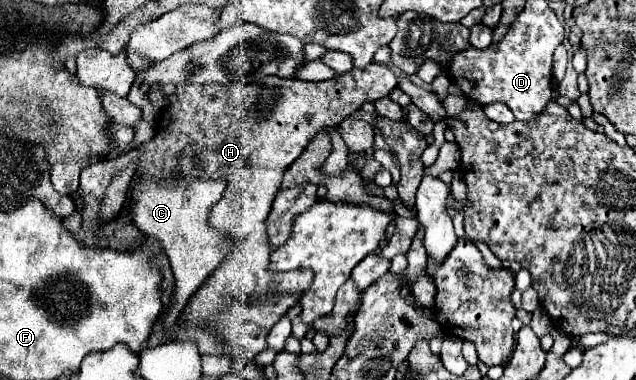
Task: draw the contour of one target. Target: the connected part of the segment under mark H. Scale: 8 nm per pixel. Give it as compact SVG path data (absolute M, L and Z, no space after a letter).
M369 63L365 69L351 69L347 73L337 75L335 79L319 83L281 77L265 77L261 83L251 85L183 83L177 85L175 95L179 97L179 101L165 111L159 133L139 147L139 179L151 179L153 169L189 169L191 179L205 177L227 181L223 197L211 207L209 225L229 239L231 251L227 253L227 259L219 263L213 275L193 293L181 319L185 323L193 323L197 327L215 331L217 339L223 339L225 347L241 347L241 363L251 361L251 347L267 347L267 333L271 331L271 327L311 287L311 269L295 269L287 273L271 273L267 269L269 247L265 243L265 219L269 215L271 201L275 199L275 193L281 187L281 179L287 165L291 165L303 153L313 135L327 127L337 127L345 117L361 109L363 103L387 97L393 87L393 71L379 63Z

